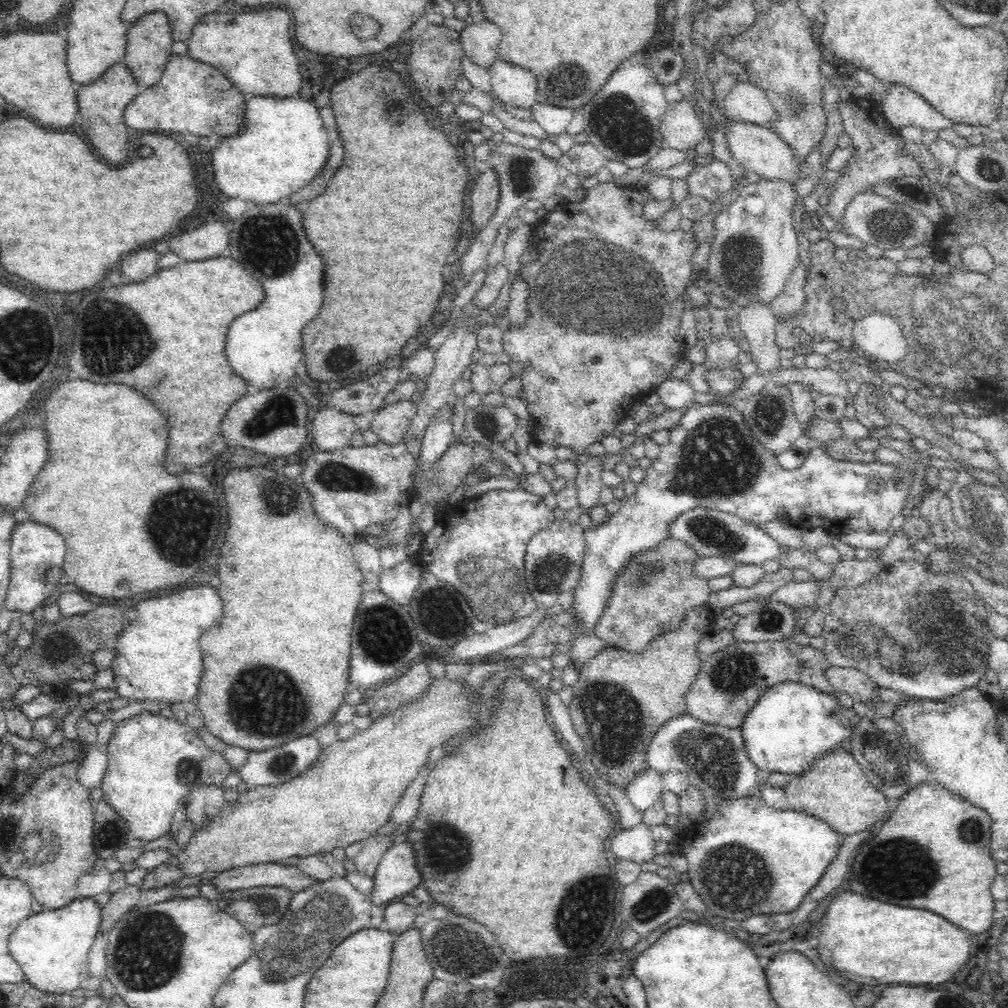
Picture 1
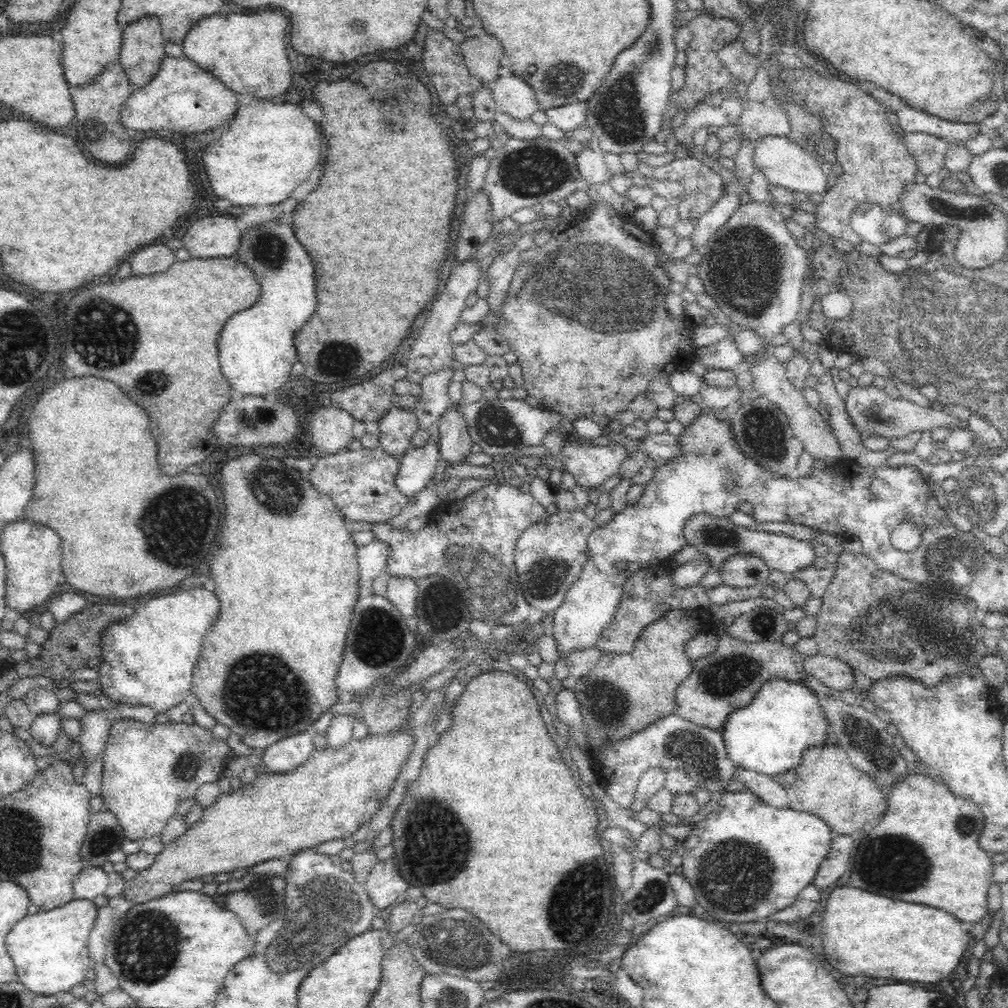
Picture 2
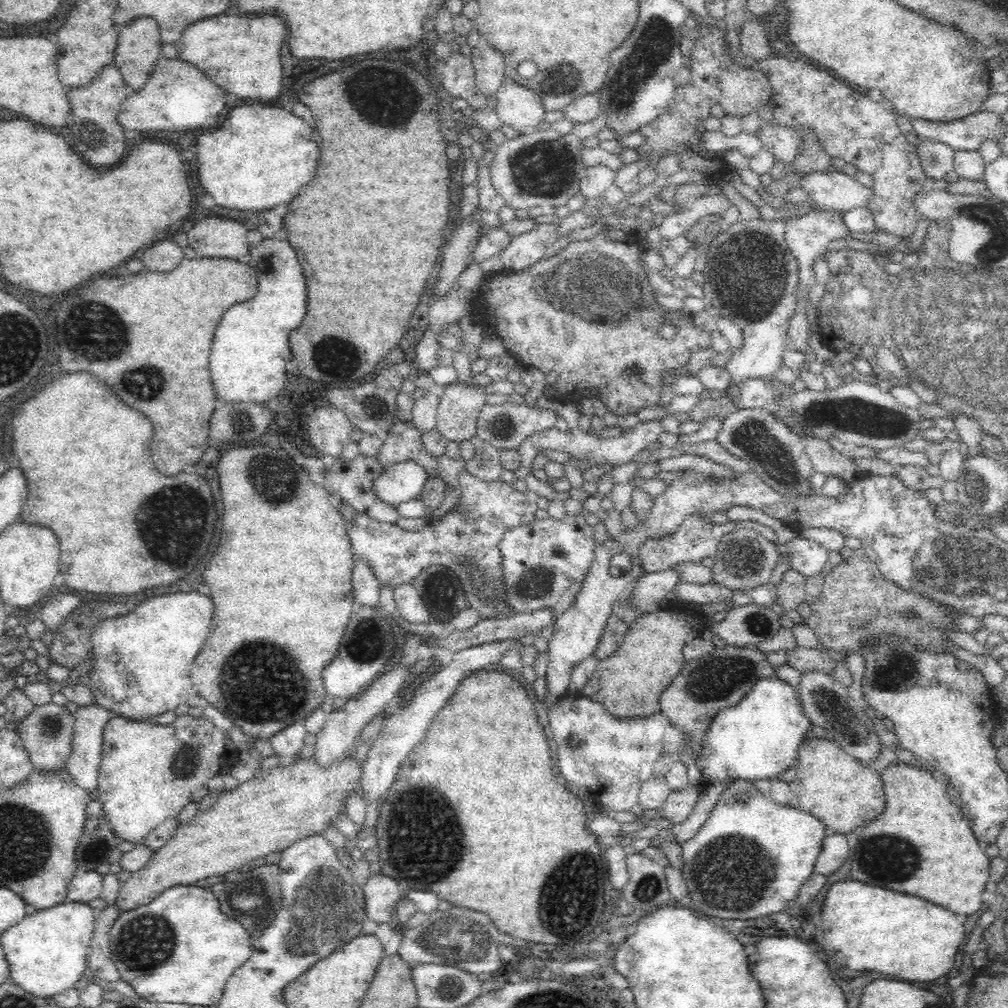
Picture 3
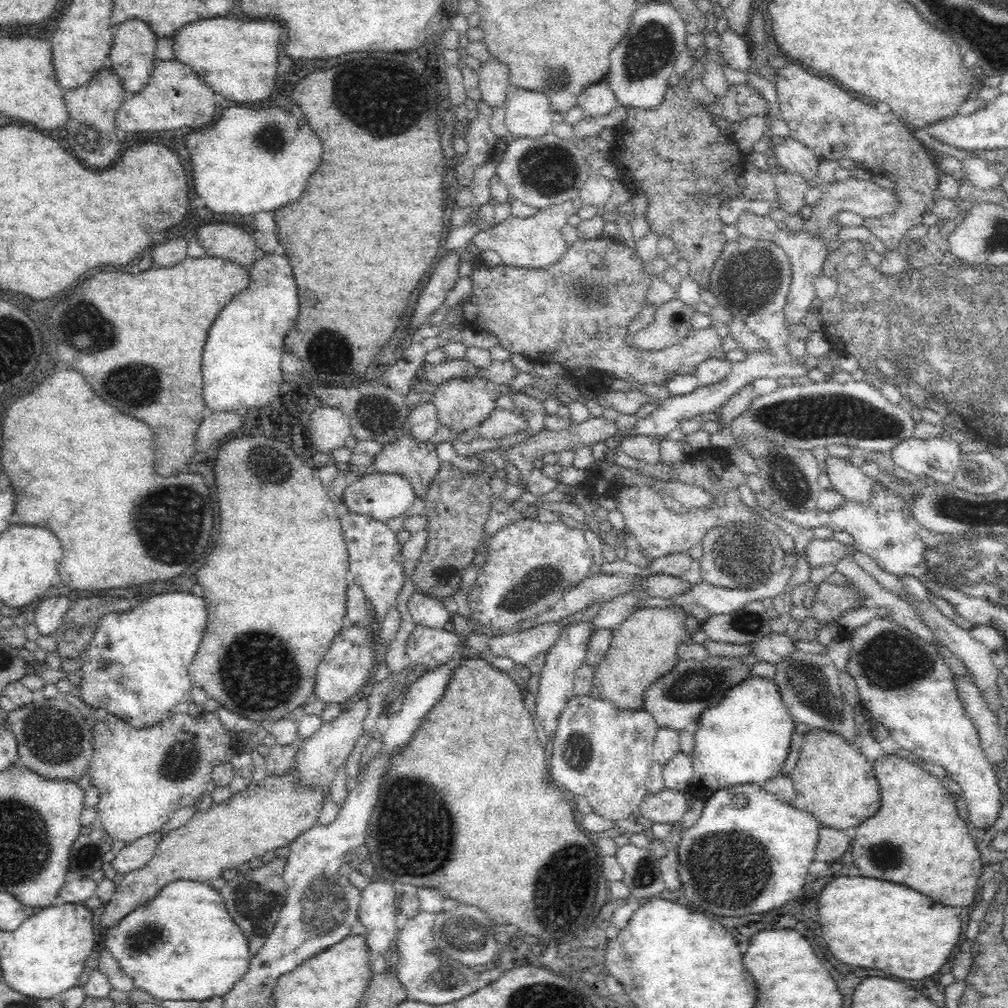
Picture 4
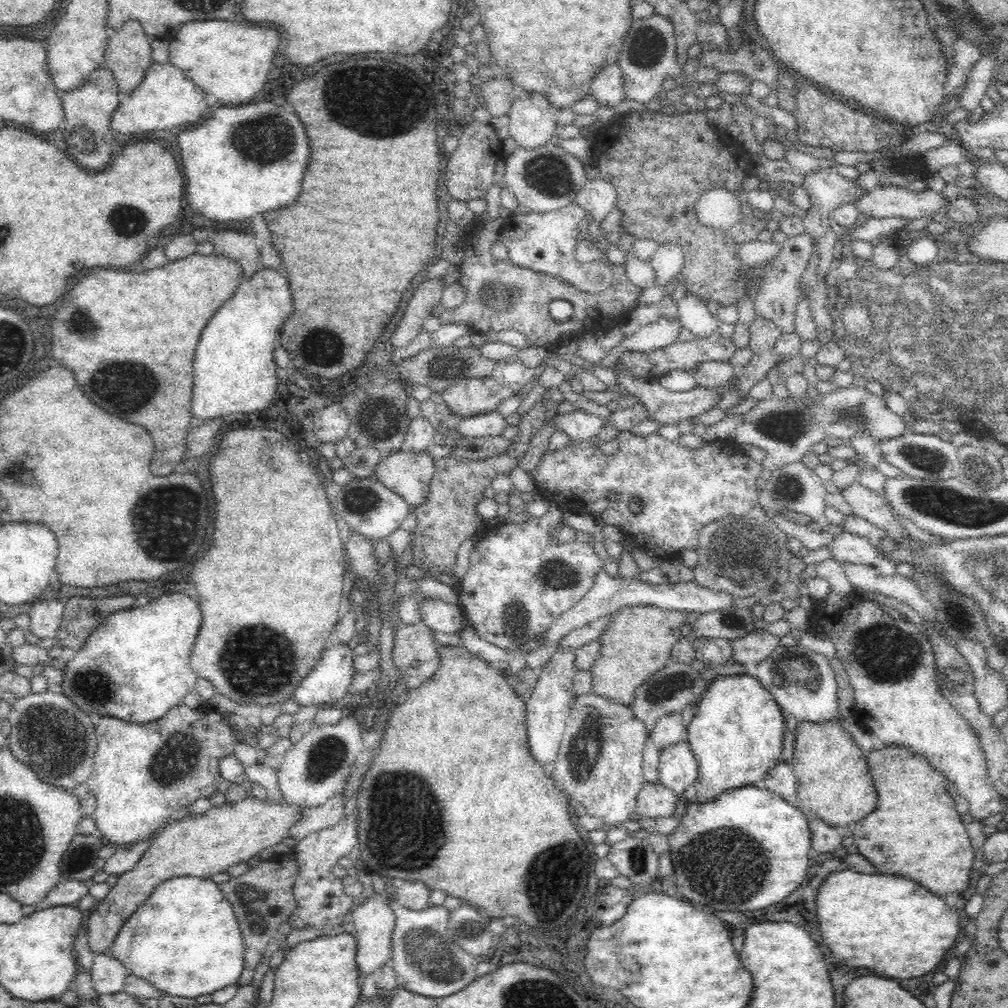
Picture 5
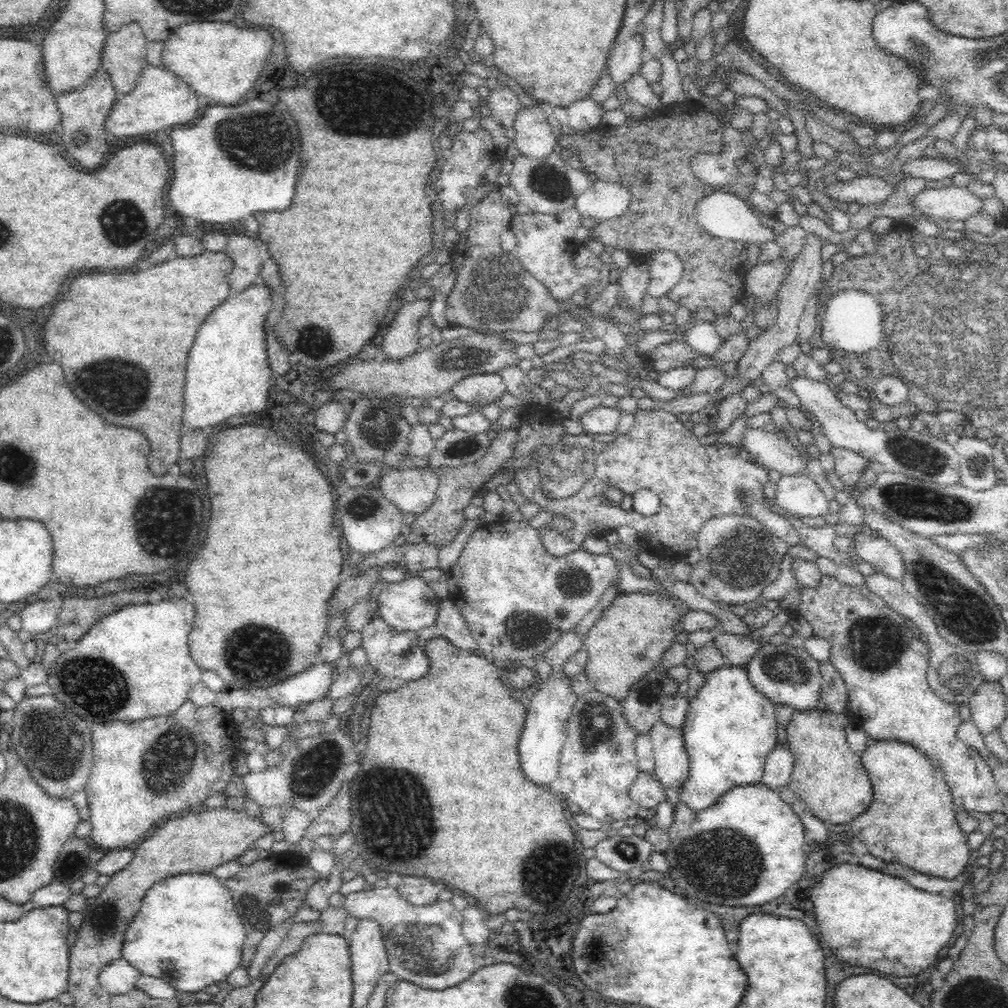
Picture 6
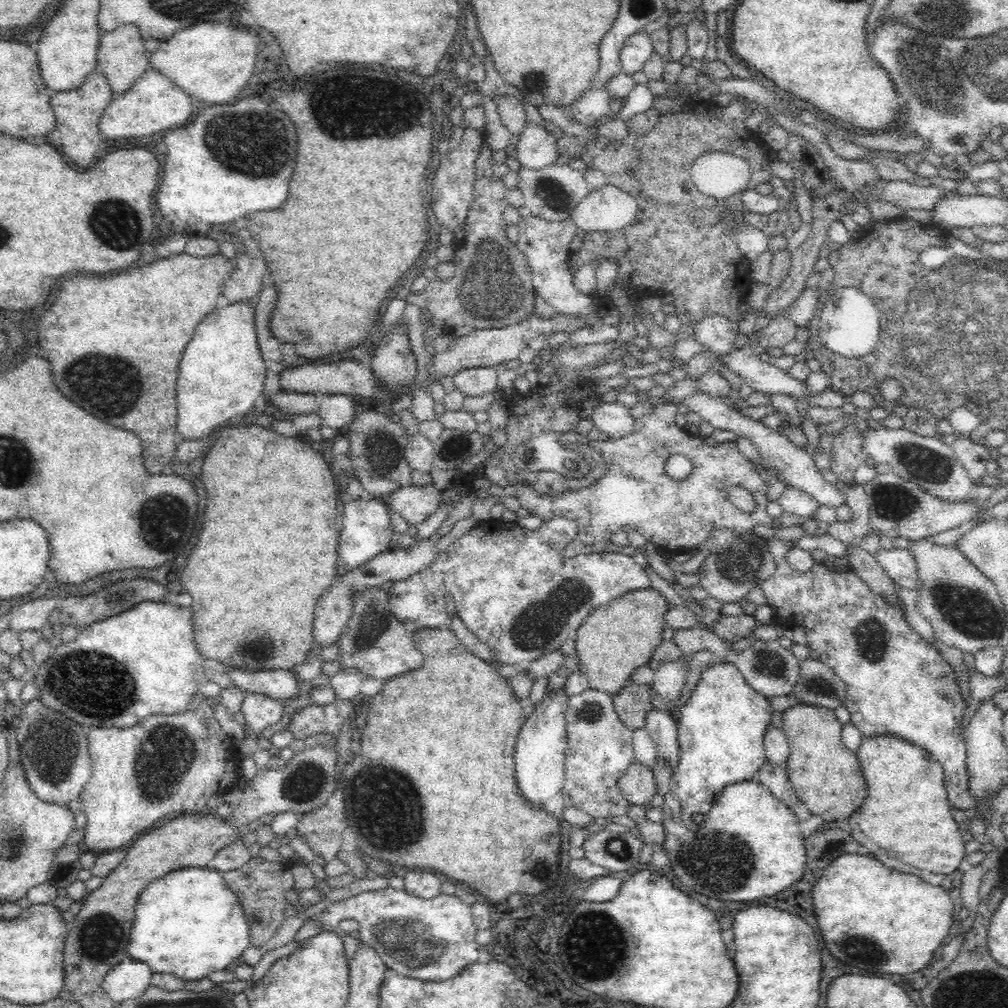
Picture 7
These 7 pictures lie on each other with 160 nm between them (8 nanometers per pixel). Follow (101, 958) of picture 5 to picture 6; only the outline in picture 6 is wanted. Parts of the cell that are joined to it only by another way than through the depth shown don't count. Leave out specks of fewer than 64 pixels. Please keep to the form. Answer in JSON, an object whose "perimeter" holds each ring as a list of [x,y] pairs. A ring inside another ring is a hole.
{"perimeter":[[[121,957],[100,970],[99,983],[110,996],[123,995],[135,988],[140,975],[138,968]]]}

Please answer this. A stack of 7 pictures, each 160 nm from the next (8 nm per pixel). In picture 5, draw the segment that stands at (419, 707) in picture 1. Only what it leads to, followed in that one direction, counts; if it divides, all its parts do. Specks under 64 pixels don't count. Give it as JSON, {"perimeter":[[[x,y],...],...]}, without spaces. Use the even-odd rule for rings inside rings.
{"perimeter":[[[252,796],[236,802],[227,802],[222,807],[212,806],[206,814],[190,814],[178,822],[172,822],[166,826],[162,832],[160,830],[154,835],[149,848],[144,855],[137,861],[137,864],[130,870],[118,875],[116,886],[111,888],[108,895],[98,901],[96,908],[90,912],[87,923],[84,924],[88,935],[88,946],[90,951],[95,954],[110,953],[113,940],[118,931],[127,922],[129,916],[150,897],[150,894],[158,887],[158,884],[166,880],[180,877],[192,876],[197,878],[208,878],[224,872],[226,868],[245,862],[257,855],[265,852],[265,849],[274,848],[289,836],[290,828],[302,817],[303,808],[298,805],[285,803],[284,805],[272,804],[270,801],[260,801]]]}

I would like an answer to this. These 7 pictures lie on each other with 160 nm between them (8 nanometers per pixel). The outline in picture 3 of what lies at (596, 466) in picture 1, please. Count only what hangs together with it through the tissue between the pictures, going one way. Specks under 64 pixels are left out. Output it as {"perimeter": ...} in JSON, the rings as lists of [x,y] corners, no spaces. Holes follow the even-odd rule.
{"perimeter":[[[576,419],[570,422],[569,428],[567,432],[561,432],[555,427],[544,431],[536,431],[528,436],[528,438],[522,440],[522,444],[518,448],[521,454],[521,466],[518,470],[514,471],[516,477],[525,480],[529,474],[531,474],[530,471],[534,466],[533,462],[536,455],[546,449],[568,452],[568,454],[571,454],[574,458],[579,458],[579,460],[588,458],[588,460],[592,460],[594,465],[609,462],[615,467],[634,459],[640,451],[644,451],[656,442],[659,434],[663,432],[661,421],[658,420],[647,422],[640,421],[633,427],[623,426],[623,431],[618,437],[606,437],[605,439],[600,439],[591,433],[583,432],[579,422],[576,422]]]}

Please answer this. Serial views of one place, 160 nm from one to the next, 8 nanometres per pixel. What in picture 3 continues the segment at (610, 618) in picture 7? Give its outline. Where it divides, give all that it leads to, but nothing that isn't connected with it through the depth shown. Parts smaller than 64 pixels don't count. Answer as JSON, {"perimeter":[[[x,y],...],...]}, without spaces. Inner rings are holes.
{"perimeter":[[[659,607],[640,614],[608,658],[597,659],[596,672],[580,694],[604,705],[616,718],[660,713],[660,692],[678,676],[685,664],[682,648],[698,636],[692,618]]]}

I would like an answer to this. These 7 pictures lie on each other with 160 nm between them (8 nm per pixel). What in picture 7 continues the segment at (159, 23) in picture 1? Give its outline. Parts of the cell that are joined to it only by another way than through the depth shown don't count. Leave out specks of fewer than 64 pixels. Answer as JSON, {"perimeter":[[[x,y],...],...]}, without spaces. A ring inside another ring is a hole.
{"perimeter":[[[132,24],[101,33],[98,71],[104,73],[114,94],[126,92],[148,68],[148,52],[140,31]]]}

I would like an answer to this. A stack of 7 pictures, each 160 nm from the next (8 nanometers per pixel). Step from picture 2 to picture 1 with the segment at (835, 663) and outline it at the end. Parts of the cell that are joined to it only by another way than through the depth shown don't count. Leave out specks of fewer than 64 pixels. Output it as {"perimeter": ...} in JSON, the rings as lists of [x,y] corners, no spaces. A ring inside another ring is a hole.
{"perimeter":[[[831,665],[826,670],[826,677],[834,691],[846,693],[854,701],[867,703],[879,700],[876,696],[876,688],[879,686],[861,670]]]}

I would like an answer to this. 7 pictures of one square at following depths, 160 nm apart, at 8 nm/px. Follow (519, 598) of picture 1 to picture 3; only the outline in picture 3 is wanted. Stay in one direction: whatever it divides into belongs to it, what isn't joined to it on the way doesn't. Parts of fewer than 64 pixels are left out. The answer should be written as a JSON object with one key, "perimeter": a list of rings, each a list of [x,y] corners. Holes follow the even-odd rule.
{"perimeter":[[[466,468],[459,473],[457,479],[461,487],[457,509],[450,511],[439,521],[429,522],[420,531],[407,532],[395,524],[378,522],[365,514],[354,514],[346,524],[353,560],[368,563],[370,571],[374,573],[374,577],[378,581],[380,590],[384,587],[394,590],[397,586],[411,583],[430,564],[441,564],[446,568],[451,568],[451,571],[458,576],[469,606],[472,606],[481,618],[501,618],[511,612],[507,612],[508,605],[504,603],[504,581],[502,581],[502,567],[500,567],[502,559],[500,559],[498,544],[507,530],[535,519],[534,513],[539,509],[537,505],[539,496],[532,490],[528,490],[526,493],[517,492],[511,484],[506,484],[501,479],[479,480],[468,473]]]}

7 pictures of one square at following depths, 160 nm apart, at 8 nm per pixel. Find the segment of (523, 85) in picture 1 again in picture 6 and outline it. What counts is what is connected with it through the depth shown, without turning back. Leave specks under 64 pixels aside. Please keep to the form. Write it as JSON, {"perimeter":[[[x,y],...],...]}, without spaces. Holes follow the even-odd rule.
{"perimeter":[[[540,106],[521,108],[513,122],[515,143],[521,155],[533,159],[545,159],[554,154],[558,141]]]}

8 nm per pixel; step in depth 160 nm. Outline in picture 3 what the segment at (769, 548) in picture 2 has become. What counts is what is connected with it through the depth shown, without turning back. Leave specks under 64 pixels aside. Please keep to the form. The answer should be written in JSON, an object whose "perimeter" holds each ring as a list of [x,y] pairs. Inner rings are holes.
{"perimeter":[[[796,536],[787,543],[776,542],[775,545],[780,556],[788,556],[791,568],[805,579],[821,574],[822,569],[828,565],[827,548],[809,538]]]}

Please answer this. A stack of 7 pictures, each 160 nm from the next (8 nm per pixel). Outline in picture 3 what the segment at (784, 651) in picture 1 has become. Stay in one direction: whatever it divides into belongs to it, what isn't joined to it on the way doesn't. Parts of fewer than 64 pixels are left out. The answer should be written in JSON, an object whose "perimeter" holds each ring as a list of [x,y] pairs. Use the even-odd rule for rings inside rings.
{"perimeter":[[[726,645],[714,648],[697,659],[686,660],[678,676],[672,680],[658,698],[660,712],[668,721],[685,733],[702,733],[708,730],[712,718],[723,708],[735,705],[760,678],[773,678],[774,667],[768,663],[766,653],[754,646]]]}

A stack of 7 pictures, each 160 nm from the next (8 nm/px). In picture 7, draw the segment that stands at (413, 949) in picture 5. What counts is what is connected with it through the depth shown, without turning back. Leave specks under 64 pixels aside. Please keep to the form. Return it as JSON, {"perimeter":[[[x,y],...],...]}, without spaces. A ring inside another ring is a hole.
{"perimeter":[[[380,888],[380,890],[362,892],[358,896],[333,902],[322,913],[316,915],[326,931],[338,930],[336,924],[340,920],[348,918],[356,920],[359,925],[359,942],[372,948],[387,969],[396,970],[398,975],[418,980],[448,980],[468,964],[477,962],[479,958],[481,947],[476,942],[476,932],[479,928],[475,925],[471,906],[461,900],[459,893],[455,895],[441,893],[426,901],[420,897],[408,895],[405,890]]]}

